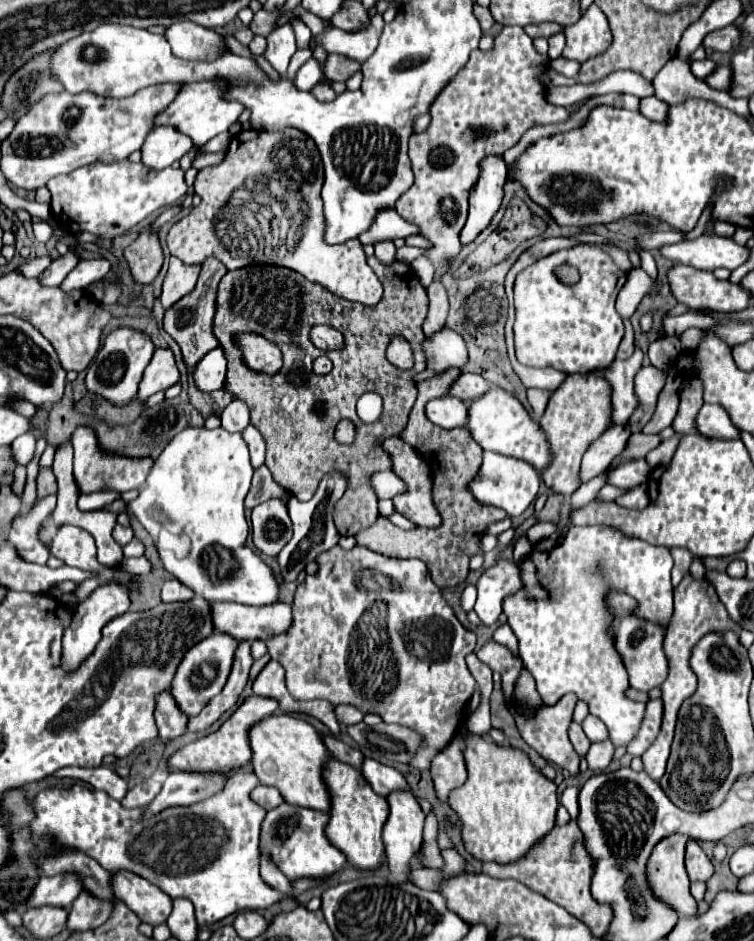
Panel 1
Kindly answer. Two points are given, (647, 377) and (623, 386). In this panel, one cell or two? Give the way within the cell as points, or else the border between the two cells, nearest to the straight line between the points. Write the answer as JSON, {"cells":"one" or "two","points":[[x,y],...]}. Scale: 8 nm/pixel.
{"cells":"two","points":[[628,424],[629,419],[632,418],[633,413],[639,407],[639,397],[635,393],[634,378],[642,367]]}

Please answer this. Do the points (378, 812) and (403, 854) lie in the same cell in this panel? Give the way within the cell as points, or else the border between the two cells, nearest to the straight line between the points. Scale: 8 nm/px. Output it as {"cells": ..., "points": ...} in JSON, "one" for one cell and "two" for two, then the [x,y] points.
{"cells":"two","points":[[386,860],[386,849],[385,844],[383,843],[382,834],[383,827],[385,826],[387,819],[389,819],[390,813],[390,807],[387,798]]}

